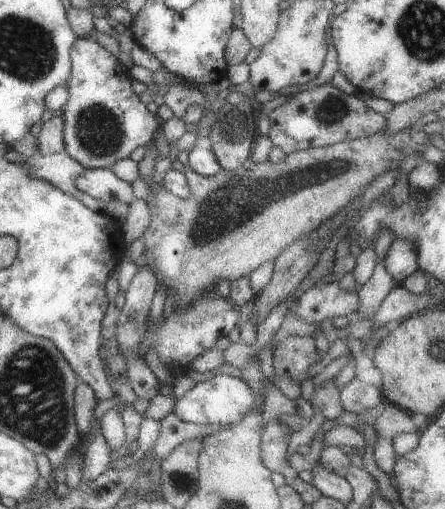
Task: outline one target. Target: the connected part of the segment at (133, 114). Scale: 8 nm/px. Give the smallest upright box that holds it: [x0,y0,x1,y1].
[61,36,161,169]

